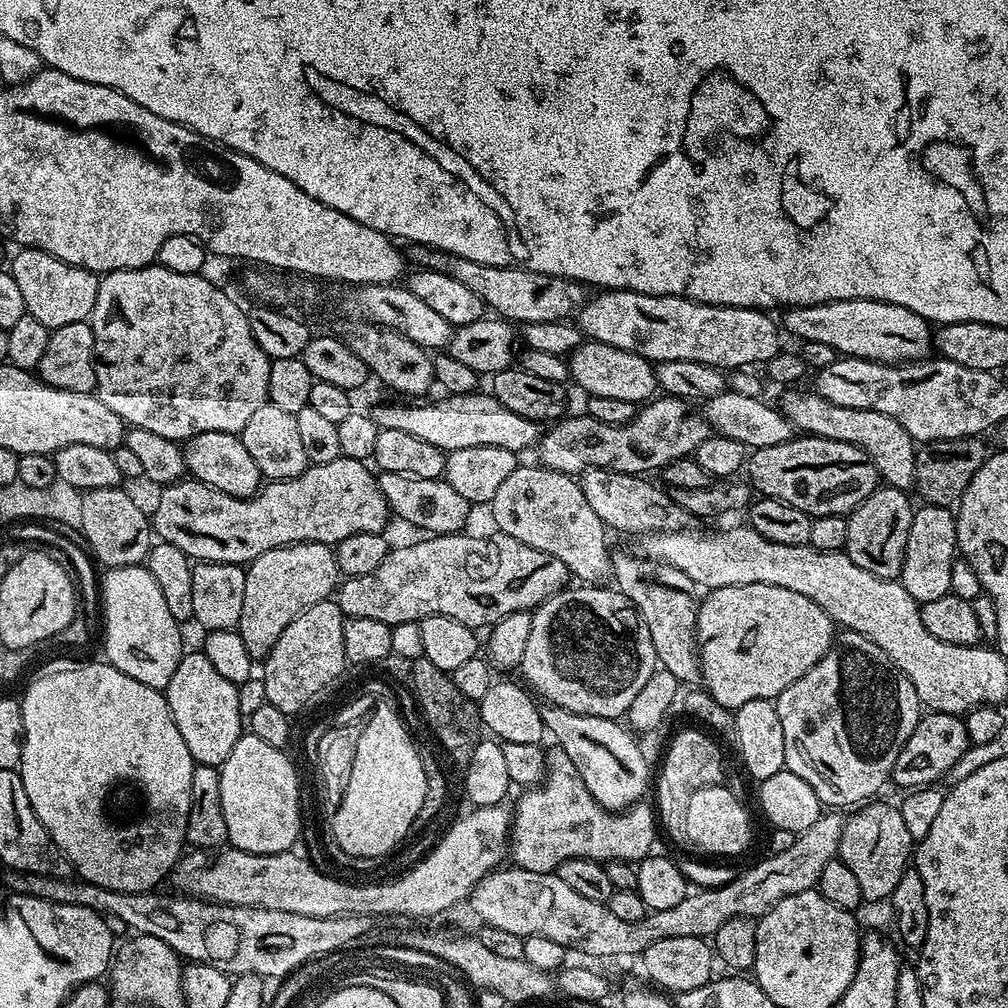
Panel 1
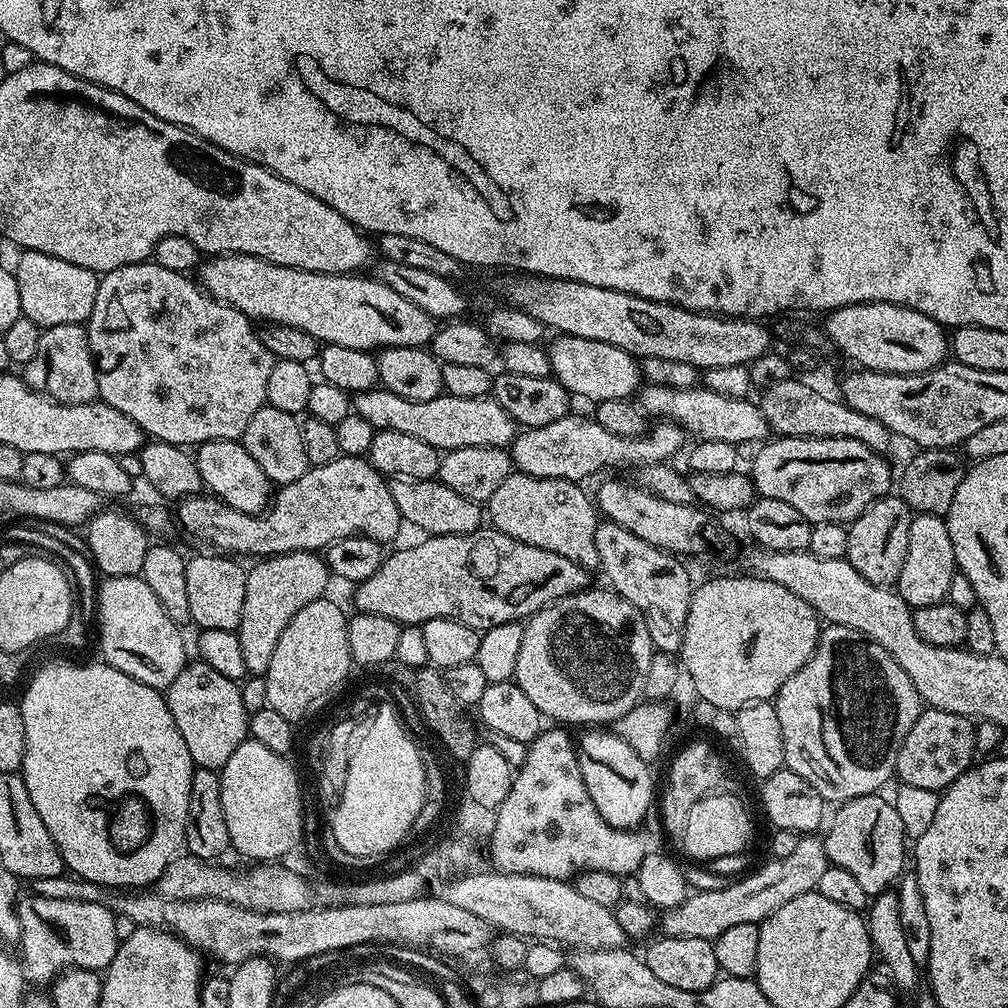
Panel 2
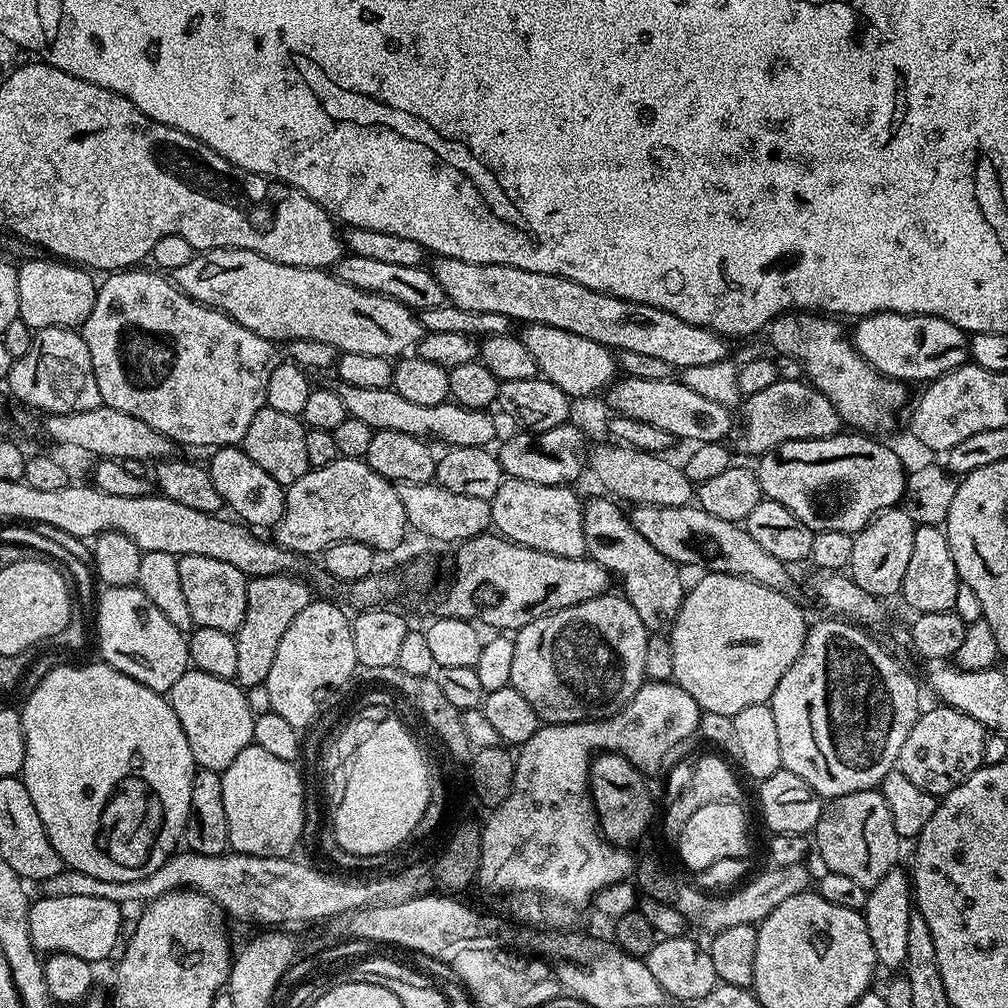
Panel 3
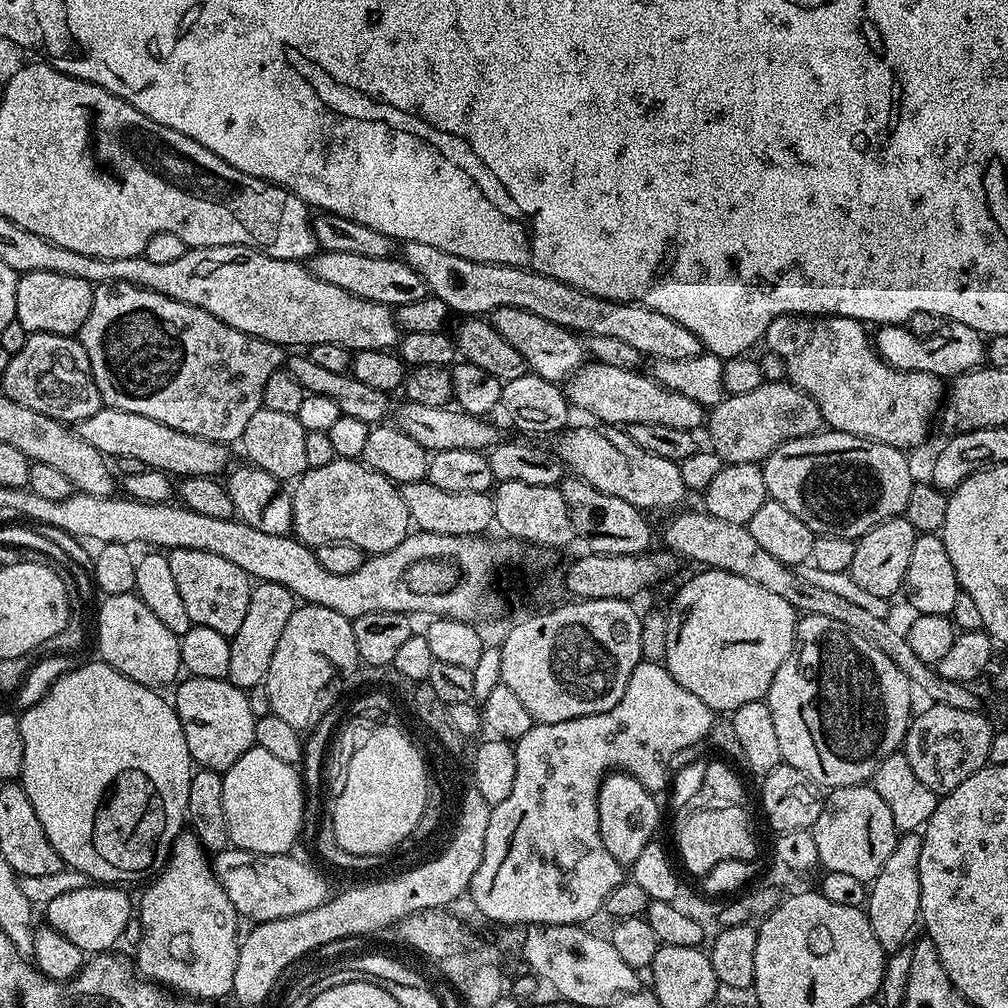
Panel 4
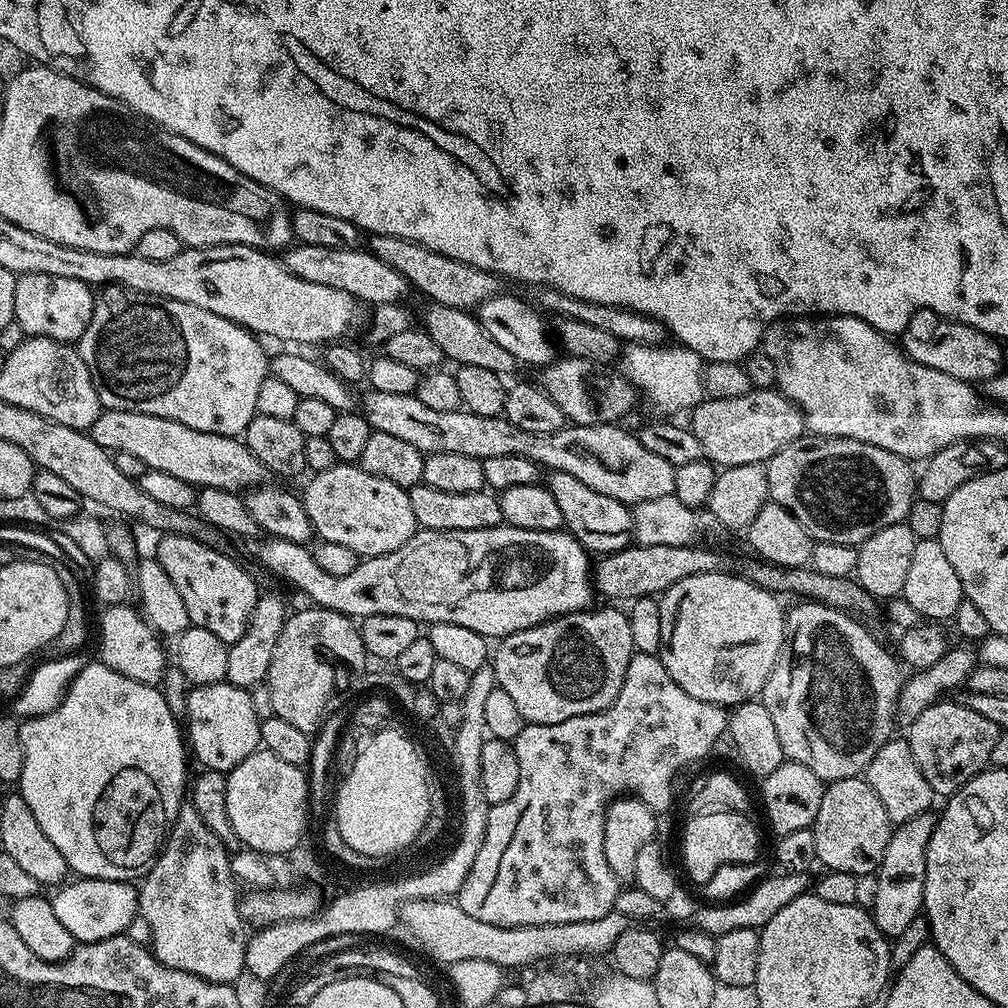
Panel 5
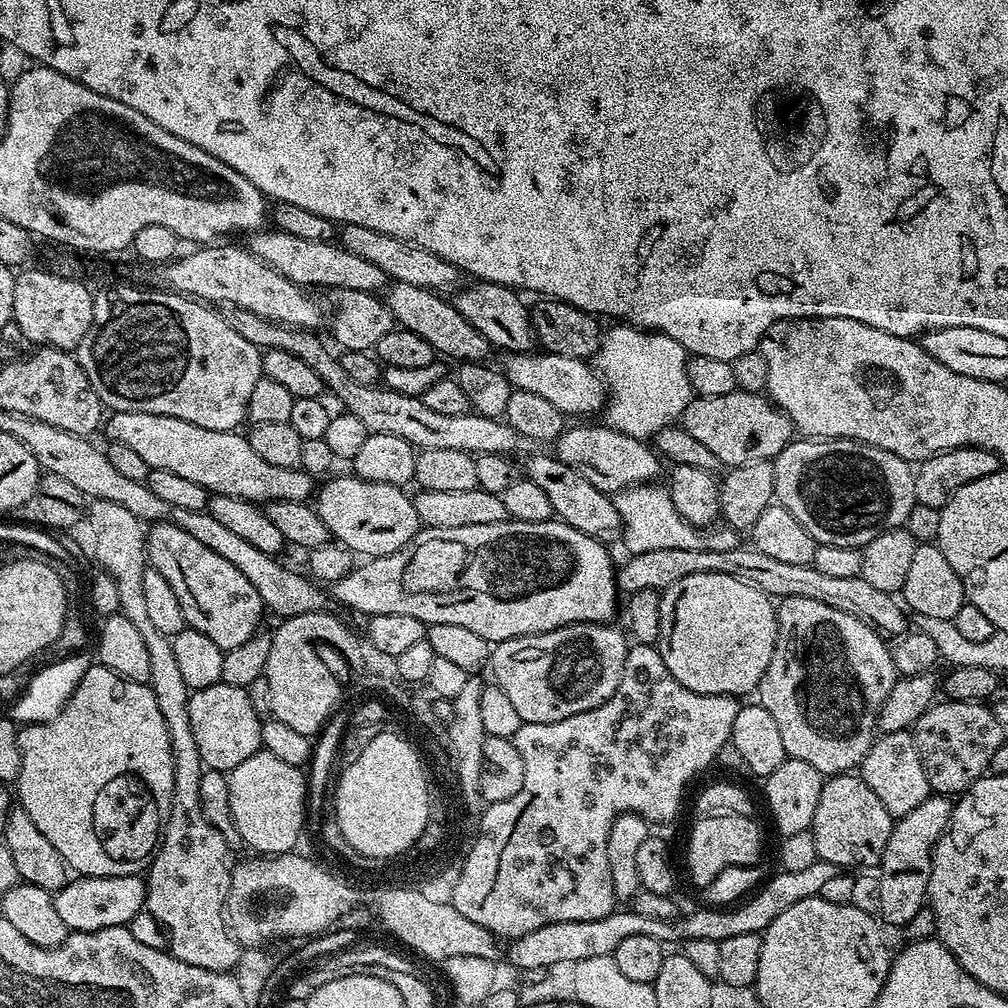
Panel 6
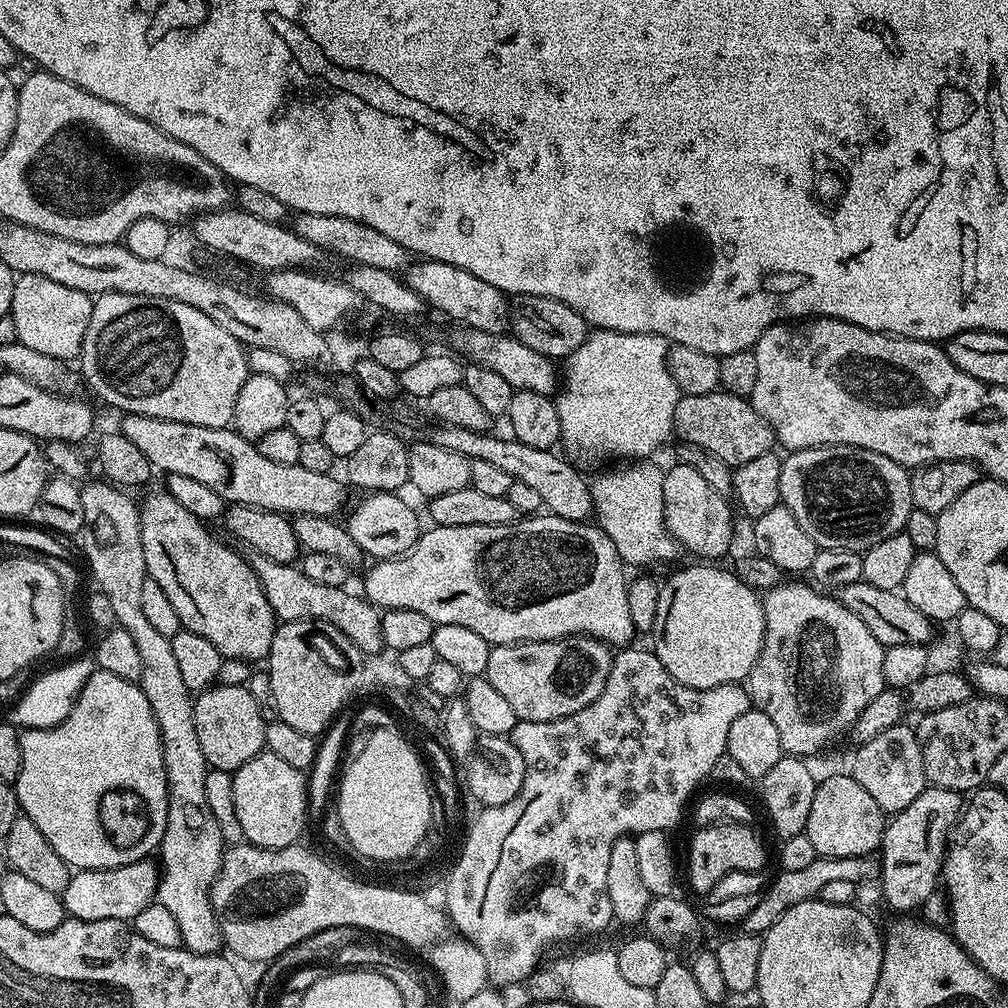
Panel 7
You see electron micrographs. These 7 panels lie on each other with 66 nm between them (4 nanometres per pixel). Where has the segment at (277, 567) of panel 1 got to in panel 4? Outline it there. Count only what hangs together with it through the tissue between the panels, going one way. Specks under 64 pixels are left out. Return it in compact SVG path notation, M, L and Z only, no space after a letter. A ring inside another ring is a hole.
M257 583L250 594L250 606L246 606L246 619L238 634L230 639L230 670L226 679L236 688L245 690L264 683L270 670L270 658L274 658L274 649L278 647L278 638L282 638L282 630L286 630L286 622L290 622L290 614L298 606L292 591L286 586Z

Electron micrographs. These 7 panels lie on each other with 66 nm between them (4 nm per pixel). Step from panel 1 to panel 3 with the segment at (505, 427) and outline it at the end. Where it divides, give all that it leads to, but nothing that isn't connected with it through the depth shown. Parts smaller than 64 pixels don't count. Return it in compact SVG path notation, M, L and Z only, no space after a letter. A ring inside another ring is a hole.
M337 383L335 385L338 398L342 398L342 406L346 406L348 415L358 418L358 422L366 422L373 432L378 430L402 430L402 434L414 434L421 438L441 436L445 445L461 448L474 446L483 448L497 439L496 424L488 417L489 413L482 408L464 408L461 404L439 404L438 406L417 406L415 402L406 402L402 394L390 388L374 390L363 386Z

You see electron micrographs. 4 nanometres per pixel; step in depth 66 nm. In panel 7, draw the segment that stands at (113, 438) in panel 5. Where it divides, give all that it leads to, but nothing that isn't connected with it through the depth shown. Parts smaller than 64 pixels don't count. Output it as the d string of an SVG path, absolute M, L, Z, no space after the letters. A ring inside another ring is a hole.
M131 414L123 419L118 424L119 431L130 438L130 442L134 442L142 454L146 454L153 469L160 471L161 468L164 474L187 474L210 486L210 490L214 490L214 494L221 496L228 504L274 510L292 518L306 514L332 518L344 504L345 485L340 485L335 475L317 474L314 470L305 470L300 464L281 466L278 462L269 462L262 458L253 441L231 427L207 428L166 418Z

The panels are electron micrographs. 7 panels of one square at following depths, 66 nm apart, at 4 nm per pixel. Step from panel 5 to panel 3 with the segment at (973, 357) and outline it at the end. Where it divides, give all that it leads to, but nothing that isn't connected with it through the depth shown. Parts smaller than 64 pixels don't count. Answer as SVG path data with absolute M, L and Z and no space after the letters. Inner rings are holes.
M871 312L868 316L859 317L855 324L856 329L850 332L852 345L870 366L894 380L936 380L970 360L969 333L954 326L954 322L946 318L906 312Z

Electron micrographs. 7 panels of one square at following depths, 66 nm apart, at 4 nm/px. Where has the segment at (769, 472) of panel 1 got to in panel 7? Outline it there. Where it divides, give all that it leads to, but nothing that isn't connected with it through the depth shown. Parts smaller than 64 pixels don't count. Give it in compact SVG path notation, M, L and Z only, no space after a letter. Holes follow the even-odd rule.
M827 444L824 448L797 448L783 457L780 466L780 498L798 518L798 526L814 538L817 548L837 548L863 553L882 538L897 536L912 513L910 482L912 477L904 465L874 454L874 450L852 448L849 444Z

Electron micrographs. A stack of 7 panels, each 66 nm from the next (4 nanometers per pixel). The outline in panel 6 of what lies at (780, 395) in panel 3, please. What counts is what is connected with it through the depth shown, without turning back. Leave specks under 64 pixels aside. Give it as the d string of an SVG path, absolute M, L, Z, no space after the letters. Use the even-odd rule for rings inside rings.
M737 390L730 394L718 394L718 398L696 396L686 406L682 426L686 434L708 447L710 454L714 454L721 465L733 468L750 462L773 461L794 439L794 429L788 415L776 407L767 395L759 392Z

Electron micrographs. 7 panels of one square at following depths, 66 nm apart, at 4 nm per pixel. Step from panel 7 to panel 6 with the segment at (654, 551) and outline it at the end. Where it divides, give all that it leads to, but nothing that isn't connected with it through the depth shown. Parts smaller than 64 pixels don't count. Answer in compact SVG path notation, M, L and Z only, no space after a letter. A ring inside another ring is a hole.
M654 482L624 488L615 493L613 502L621 522L620 540L629 555L637 556L653 550L715 550L719 553L743 547L739 531L724 524L709 525L701 530L686 523L669 496L667 487Z

